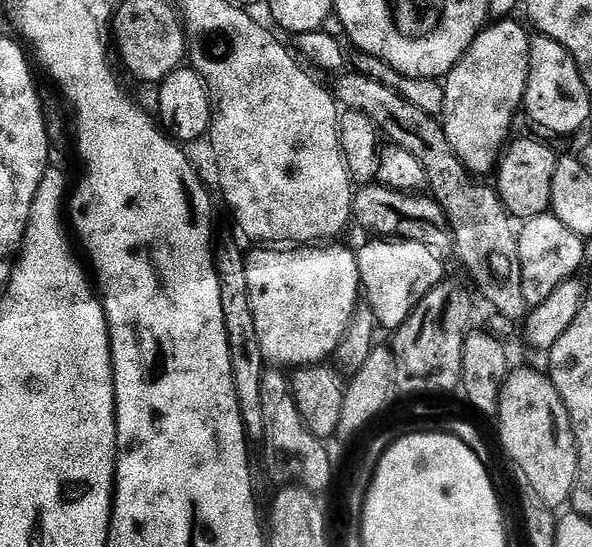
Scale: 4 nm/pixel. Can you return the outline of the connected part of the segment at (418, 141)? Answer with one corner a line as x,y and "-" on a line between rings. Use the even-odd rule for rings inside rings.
342,72
337,75
338,83
335,86
332,86
332,93
337,99
339,103
345,109
355,110
356,112
360,112
364,116
368,116
368,120
374,123
375,127
383,135
386,134
390,137
389,141
393,143
393,145
400,146
407,150
408,152
412,152
416,156
416,160
420,160
420,164
424,168
424,172
426,173
426,181
428,183
429,193
432,195
435,202
440,204
440,208
446,213
446,221
448,223
449,233
454,233
454,248
458,252
463,264
468,268
469,272
472,274
473,280
478,284
482,294
487,298
488,301
494,305
493,309
497,311
499,314
503,314
504,317
511,320
522,320
525,319
528,313
528,307
526,301
524,300
524,288
522,287
522,269
520,268
520,236
522,235
522,224
523,219
517,218
515,214
510,213
509,210
506,209
506,206
503,204
499,193
490,185
478,187
474,181
476,181
475,175
471,173
468,169
466,163
459,160
456,156
456,152
452,148
452,144
448,144
448,136
446,135
446,127
443,125
441,121
435,115
429,114
428,112
420,112
420,108
416,108
416,104
412,104
408,100
404,100
401,96
398,95
392,87
386,85
385,81
379,80
378,82
374,78
369,78
366,74
346,74
347,72

